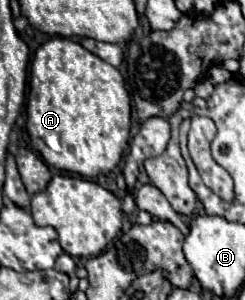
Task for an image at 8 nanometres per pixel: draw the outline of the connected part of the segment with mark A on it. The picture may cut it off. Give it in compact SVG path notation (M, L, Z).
M54 37L46 41L34 55L30 67L30 93L26 103L26 129L32 147L44 157L48 166L82 177L94 179L108 175L124 155L130 137L130 95L124 87L124 79L116 67L102 61L78 41Z

